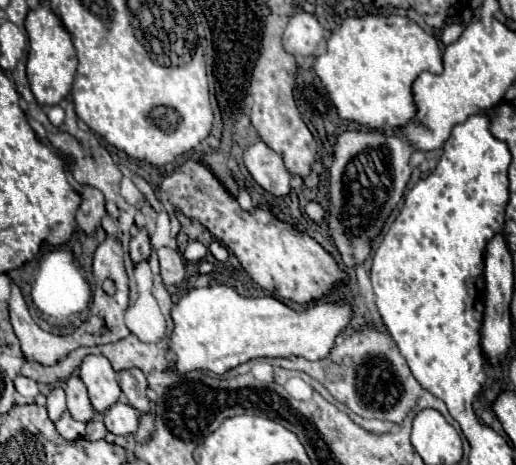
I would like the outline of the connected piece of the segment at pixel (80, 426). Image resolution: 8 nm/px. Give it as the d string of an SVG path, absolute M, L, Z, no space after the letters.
M66 410L66 412L60 416L60 420L56 420L56 430L58 430L58 434L60 434L62 438L66 438L66 440L78 440L78 438L82 438L82 434L84 434L84 430L86 430L86 424L74 420L74 418L70 416L70 412Z

